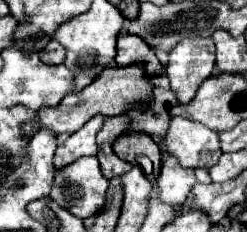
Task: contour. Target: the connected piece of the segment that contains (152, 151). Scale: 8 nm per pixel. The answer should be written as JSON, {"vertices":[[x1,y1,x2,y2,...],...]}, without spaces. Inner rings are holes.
{"vertices":[[125,133,121,135,115,145,113,145,113,151,117,157,129,161,129,163,135,163,137,157,145,155,153,161,153,165,157,167,161,163,161,151,159,151,159,145,149,137,149,135,139,135,139,133]]}

